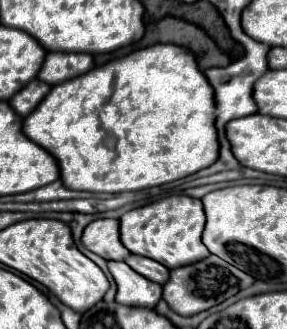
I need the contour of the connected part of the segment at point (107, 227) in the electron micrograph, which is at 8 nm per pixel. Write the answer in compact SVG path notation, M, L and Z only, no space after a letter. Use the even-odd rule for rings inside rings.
M100 218L88 224L82 234L82 244L104 260L124 260L126 256L130 256L130 252L120 242L118 220Z

